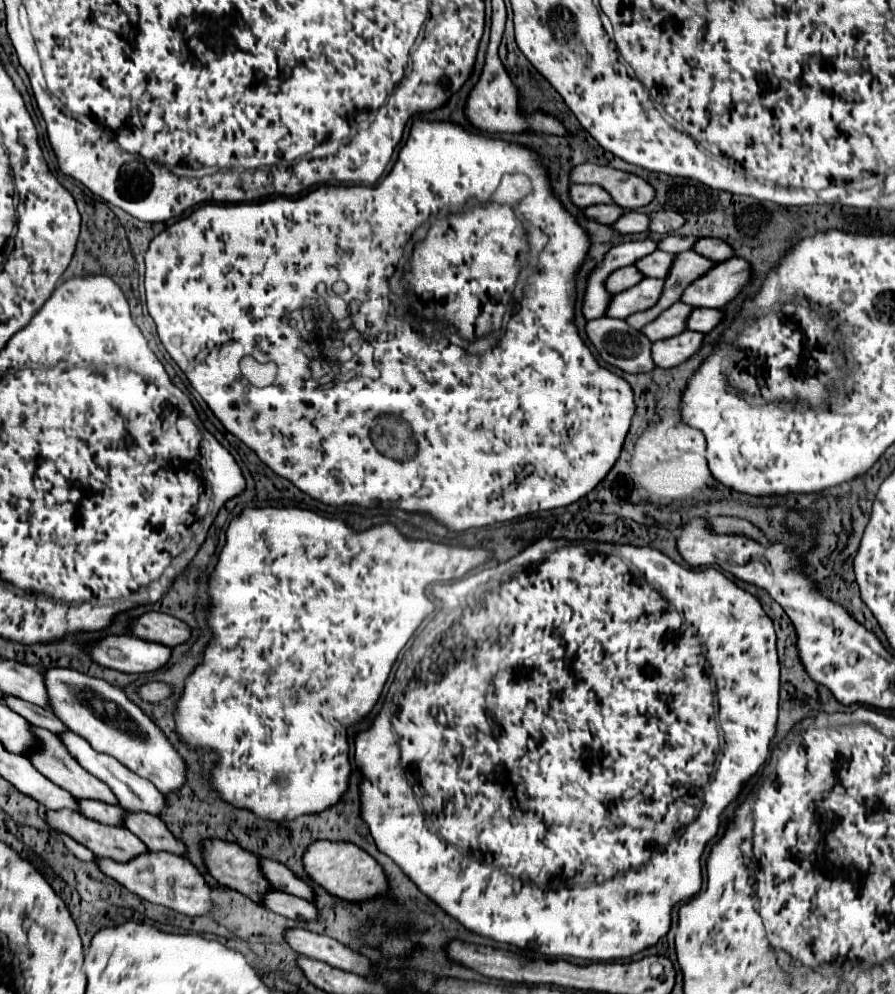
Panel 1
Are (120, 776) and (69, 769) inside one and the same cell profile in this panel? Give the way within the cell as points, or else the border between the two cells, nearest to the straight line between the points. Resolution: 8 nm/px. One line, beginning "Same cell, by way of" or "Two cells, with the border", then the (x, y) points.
Two cells, with the border (60, 736), (61, 742), (65, 743), (72, 757), (86, 771), (95, 775), (100, 781), (104, 781), (116, 794), (119, 806)

